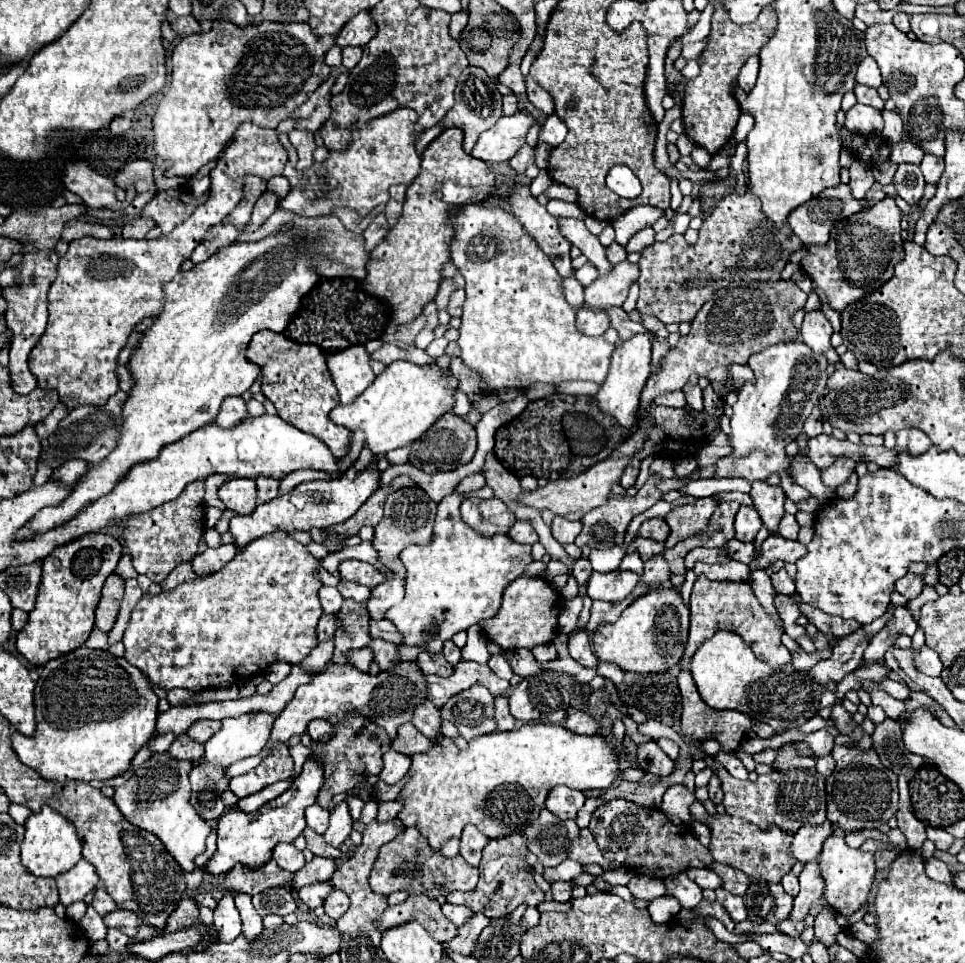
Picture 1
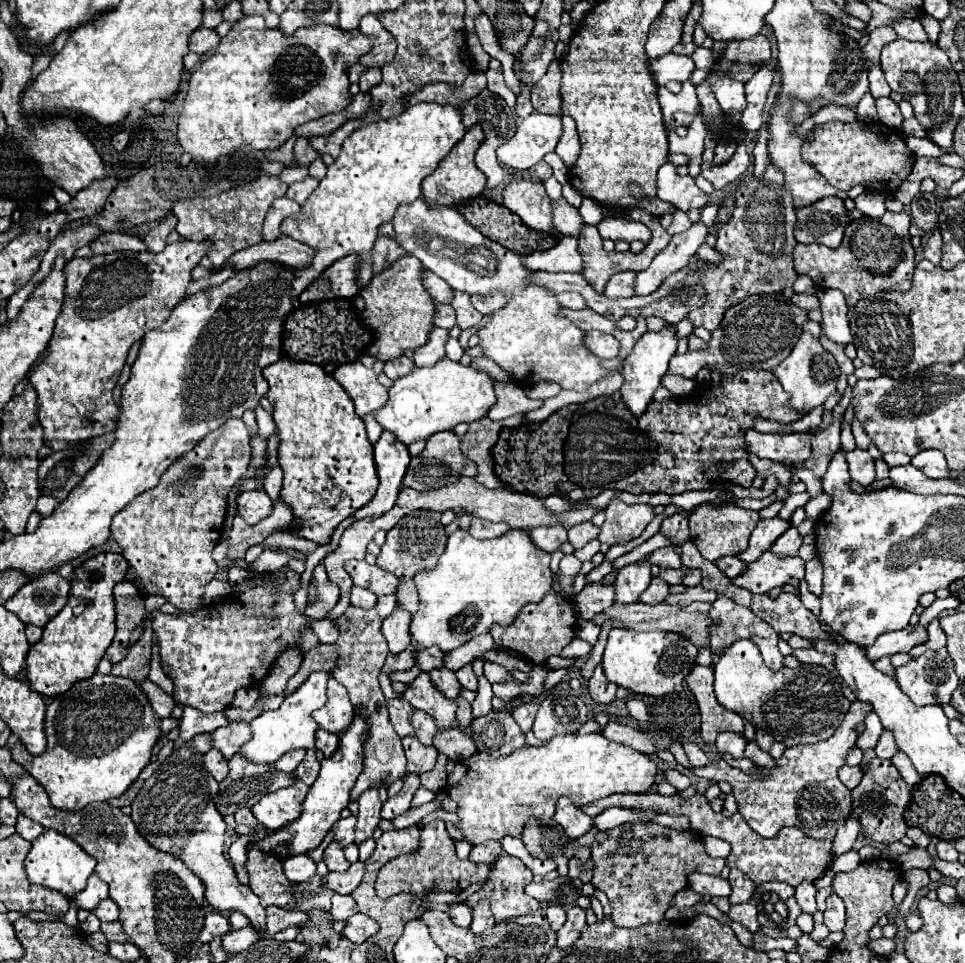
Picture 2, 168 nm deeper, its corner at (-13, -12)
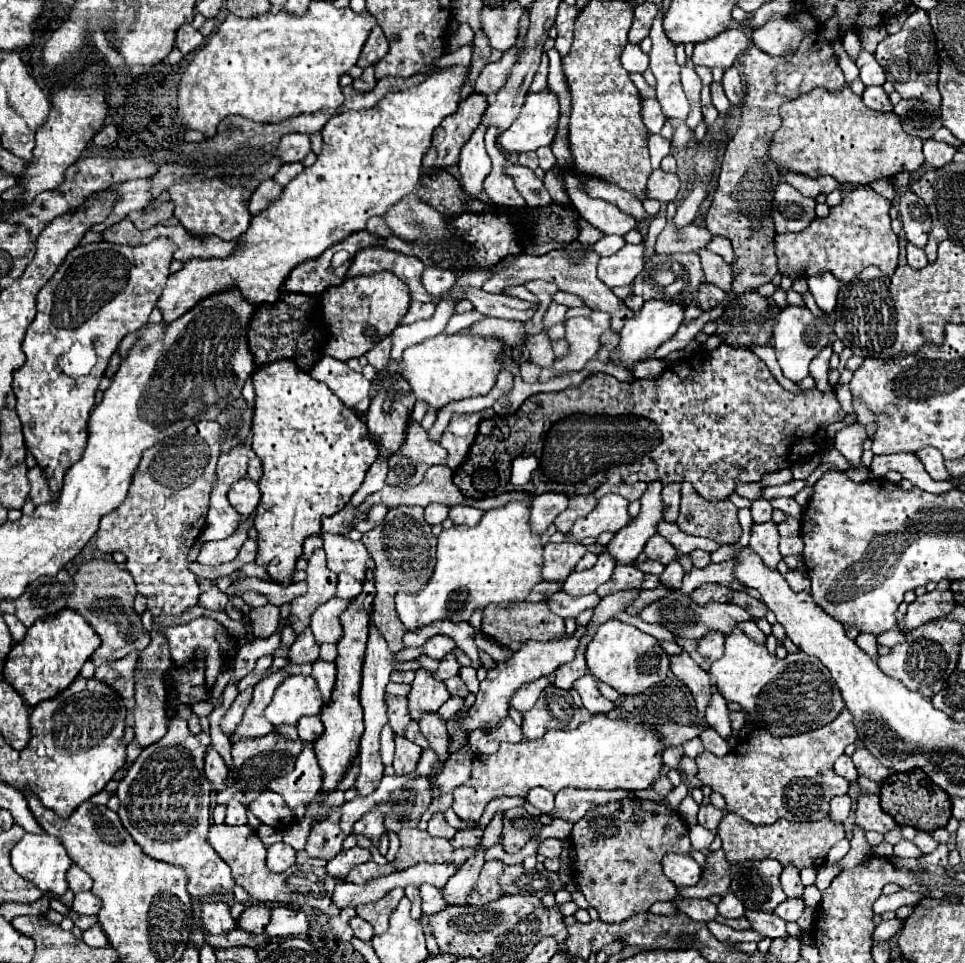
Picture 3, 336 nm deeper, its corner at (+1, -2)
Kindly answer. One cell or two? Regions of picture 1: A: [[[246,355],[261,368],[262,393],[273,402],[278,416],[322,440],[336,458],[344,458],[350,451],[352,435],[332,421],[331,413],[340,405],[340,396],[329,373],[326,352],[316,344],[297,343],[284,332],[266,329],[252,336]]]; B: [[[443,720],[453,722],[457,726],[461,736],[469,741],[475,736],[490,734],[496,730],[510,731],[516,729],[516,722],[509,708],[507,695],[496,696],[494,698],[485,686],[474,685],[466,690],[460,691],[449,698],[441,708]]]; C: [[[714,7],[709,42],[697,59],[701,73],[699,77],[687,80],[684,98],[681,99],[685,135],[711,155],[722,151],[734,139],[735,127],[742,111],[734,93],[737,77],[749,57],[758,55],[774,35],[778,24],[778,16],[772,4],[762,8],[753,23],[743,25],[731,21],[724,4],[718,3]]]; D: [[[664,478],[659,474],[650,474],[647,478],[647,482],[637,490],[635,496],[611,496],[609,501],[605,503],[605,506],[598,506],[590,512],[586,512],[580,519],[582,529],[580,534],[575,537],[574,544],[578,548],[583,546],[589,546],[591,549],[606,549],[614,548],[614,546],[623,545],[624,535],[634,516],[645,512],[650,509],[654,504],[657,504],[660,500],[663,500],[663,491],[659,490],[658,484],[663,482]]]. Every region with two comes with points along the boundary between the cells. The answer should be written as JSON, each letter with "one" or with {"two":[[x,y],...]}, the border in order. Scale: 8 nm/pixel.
{"A":"one","B":{"two":[[494,698],[493,717],[496,729]]},"C":"one","D":"one"}

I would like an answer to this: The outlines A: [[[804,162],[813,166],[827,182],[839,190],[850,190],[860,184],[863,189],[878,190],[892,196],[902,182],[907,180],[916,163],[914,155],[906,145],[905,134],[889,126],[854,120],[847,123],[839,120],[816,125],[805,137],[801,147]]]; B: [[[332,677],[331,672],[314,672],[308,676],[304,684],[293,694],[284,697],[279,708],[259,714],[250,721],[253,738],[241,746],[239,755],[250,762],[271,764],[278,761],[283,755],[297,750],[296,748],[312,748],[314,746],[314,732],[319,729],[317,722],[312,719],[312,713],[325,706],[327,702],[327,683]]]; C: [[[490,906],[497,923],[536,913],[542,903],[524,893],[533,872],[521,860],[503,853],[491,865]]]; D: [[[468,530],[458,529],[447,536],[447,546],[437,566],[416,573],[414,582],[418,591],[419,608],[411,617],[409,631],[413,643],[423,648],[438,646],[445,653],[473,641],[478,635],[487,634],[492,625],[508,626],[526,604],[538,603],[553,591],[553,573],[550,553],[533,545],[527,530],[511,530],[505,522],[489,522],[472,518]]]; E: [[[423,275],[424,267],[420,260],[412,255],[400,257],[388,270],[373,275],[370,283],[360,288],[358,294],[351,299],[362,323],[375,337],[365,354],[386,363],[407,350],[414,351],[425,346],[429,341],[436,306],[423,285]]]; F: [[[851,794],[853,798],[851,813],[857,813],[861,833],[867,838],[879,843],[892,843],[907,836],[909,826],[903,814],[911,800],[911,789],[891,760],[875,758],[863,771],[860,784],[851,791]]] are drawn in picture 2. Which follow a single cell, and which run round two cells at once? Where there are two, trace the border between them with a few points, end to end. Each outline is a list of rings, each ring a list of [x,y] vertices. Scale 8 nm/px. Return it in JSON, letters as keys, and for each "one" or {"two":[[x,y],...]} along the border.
{"A":"one","B":"one","C":"one","D":{"two":[[466,530],[474,537],[480,539],[492,538],[511,530]]},"E":"one","F":"one"}

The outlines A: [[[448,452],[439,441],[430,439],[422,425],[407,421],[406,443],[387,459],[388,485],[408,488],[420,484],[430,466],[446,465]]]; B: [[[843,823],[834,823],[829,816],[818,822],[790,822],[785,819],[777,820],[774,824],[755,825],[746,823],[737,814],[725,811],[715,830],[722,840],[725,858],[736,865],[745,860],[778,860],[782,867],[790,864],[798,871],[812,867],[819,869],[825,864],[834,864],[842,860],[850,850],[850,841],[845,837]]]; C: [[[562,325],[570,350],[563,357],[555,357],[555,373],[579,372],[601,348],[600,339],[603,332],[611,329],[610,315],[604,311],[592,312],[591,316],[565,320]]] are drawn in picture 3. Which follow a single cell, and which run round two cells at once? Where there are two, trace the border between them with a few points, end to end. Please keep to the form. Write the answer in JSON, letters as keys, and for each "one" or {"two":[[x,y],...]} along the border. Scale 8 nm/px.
{"A":"one","B":{"two":[[844,836],[827,852],[825,863]]},"C":"one"}

